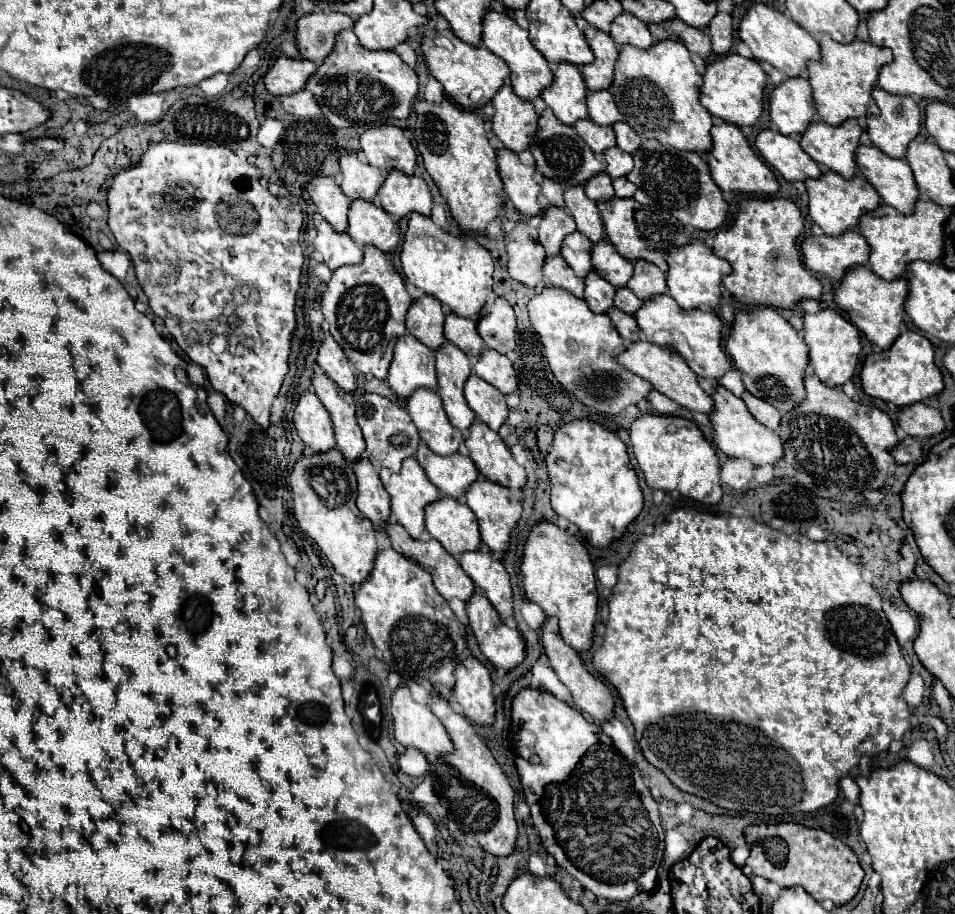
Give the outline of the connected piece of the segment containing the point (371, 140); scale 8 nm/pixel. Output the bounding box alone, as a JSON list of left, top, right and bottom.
[360,124,416,174]

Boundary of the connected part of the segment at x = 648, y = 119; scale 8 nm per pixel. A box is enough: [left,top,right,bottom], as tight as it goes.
[608,40,712,154]

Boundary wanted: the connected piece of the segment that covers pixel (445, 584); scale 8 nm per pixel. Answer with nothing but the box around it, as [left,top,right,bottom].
[384,520,476,602]

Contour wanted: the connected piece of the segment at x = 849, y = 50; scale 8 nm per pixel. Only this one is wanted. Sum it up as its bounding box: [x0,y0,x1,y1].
[806,34,892,126]

